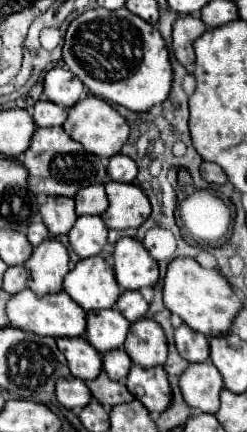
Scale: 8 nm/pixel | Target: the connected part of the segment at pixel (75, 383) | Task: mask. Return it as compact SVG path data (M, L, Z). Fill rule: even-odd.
M67 377L57 381L57 389L55 395L59 399L59 403L67 409L75 409L75 407L85 407L91 401L91 391L87 389L85 381L75 379L75 377Z

